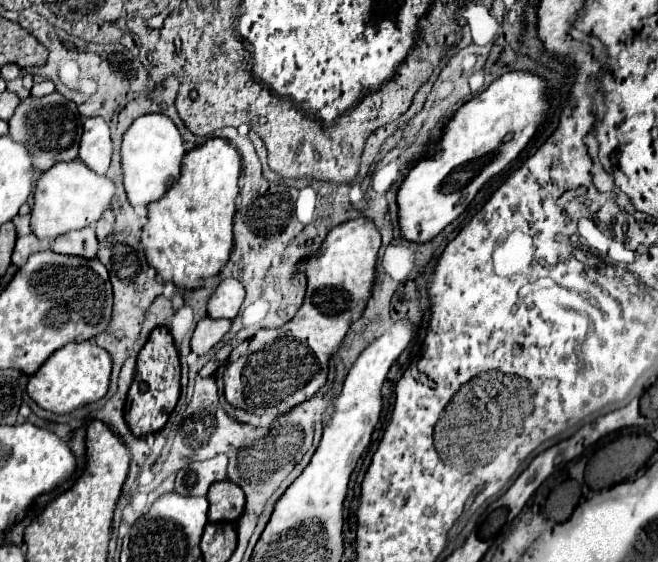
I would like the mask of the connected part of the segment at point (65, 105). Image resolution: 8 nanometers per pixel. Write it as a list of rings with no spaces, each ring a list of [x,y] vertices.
[[[51,93],[45,97],[29,95],[17,105],[13,117],[9,119],[7,135],[27,147],[27,151],[33,155],[33,167],[39,171],[53,167],[57,161],[73,161],[77,159],[77,145],[81,139],[81,119],[77,105],[67,101],[61,93]]]

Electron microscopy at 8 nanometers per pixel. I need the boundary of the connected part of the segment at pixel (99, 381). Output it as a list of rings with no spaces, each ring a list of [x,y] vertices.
[[[89,339],[89,341],[69,343],[63,349],[55,351],[41,365],[41,369],[29,377],[27,393],[41,409],[63,415],[105,397],[109,375],[111,375],[111,357],[109,353],[103,353],[103,349],[95,345],[95,341]]]

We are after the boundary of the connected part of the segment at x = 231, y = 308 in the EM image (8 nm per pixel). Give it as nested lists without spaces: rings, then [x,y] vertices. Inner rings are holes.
[[[223,279],[207,303],[207,315],[211,319],[235,319],[243,303],[243,285],[235,279]]]

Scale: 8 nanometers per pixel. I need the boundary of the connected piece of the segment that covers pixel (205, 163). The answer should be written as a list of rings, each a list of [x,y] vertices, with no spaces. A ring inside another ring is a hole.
[[[207,139],[203,145],[185,153],[177,183],[161,199],[147,205],[141,245],[147,263],[157,269],[163,281],[171,281],[181,289],[199,289],[225,265],[233,249],[239,173],[241,155],[225,139]]]

